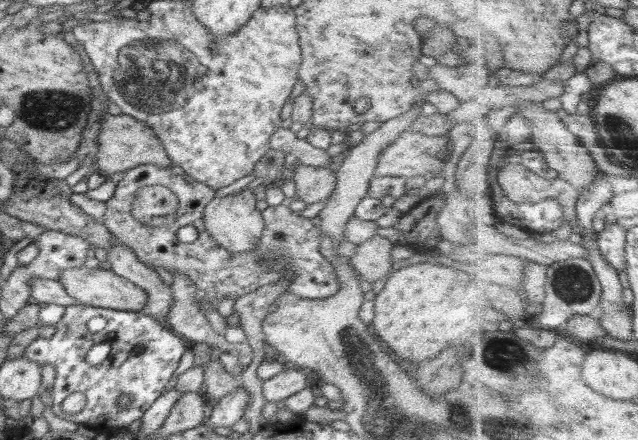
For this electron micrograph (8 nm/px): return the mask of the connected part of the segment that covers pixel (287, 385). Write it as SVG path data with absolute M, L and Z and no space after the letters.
M289 366L281 373L263 381L263 397L267 402L281 404L283 400L309 386L308 373L294 366Z

